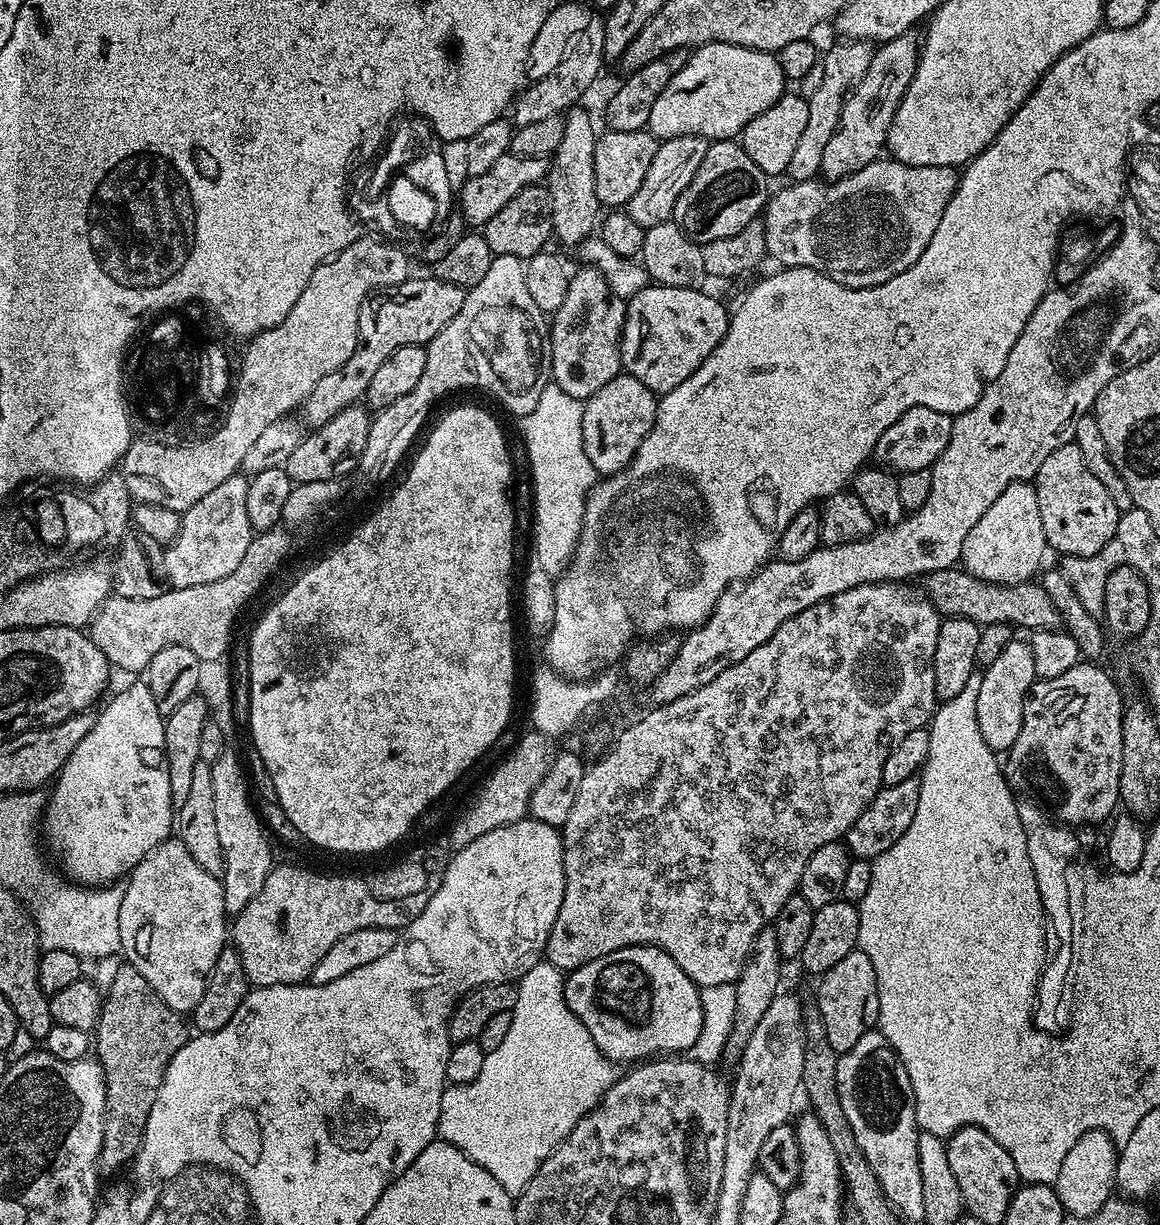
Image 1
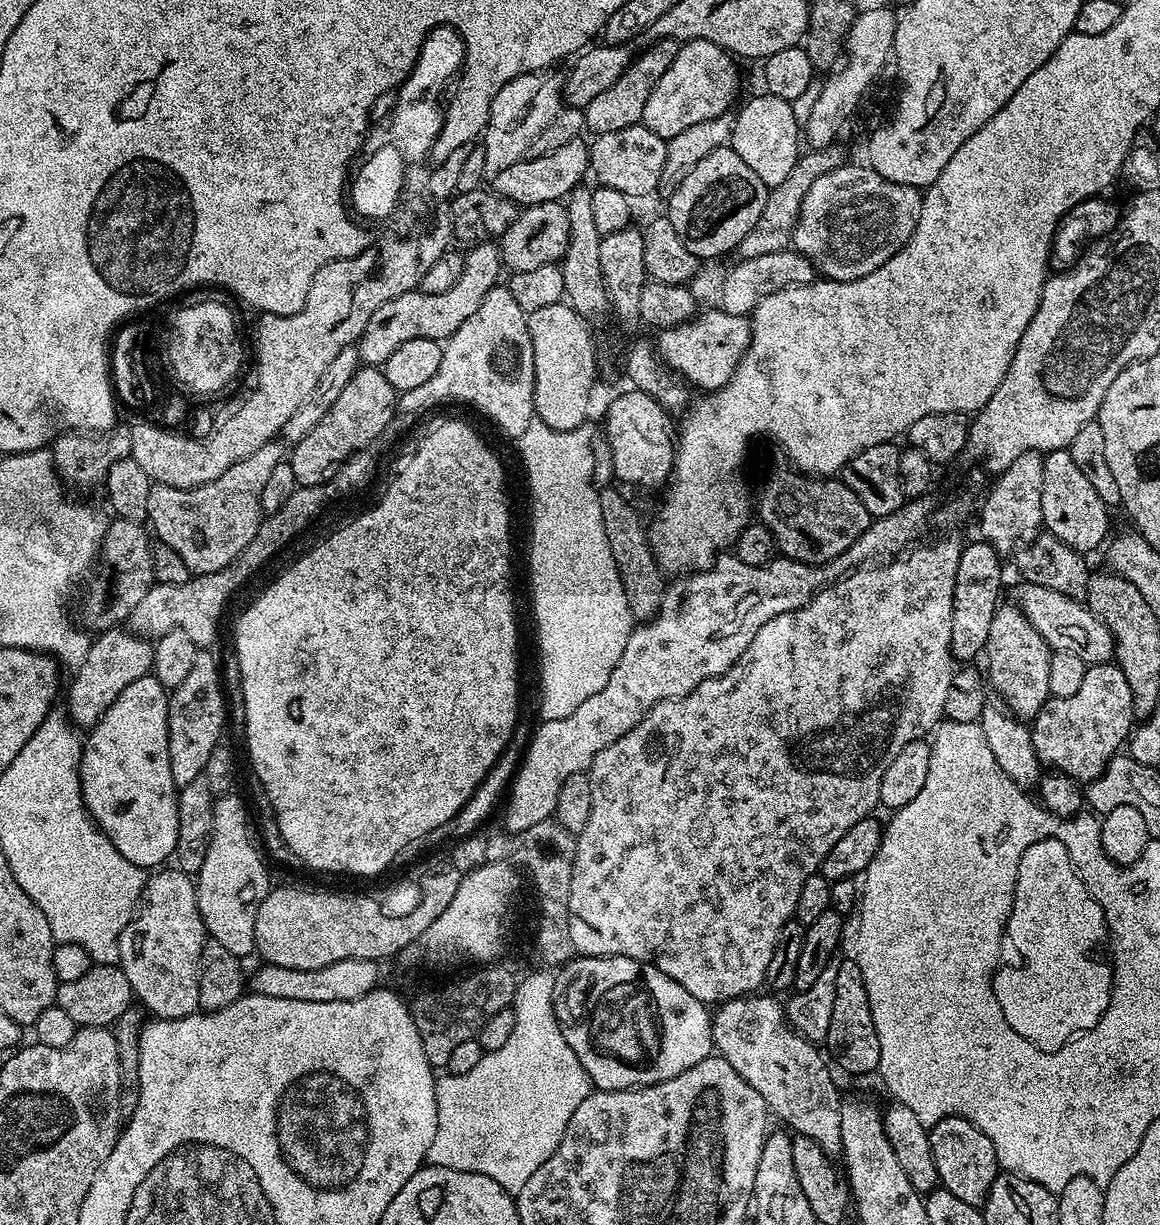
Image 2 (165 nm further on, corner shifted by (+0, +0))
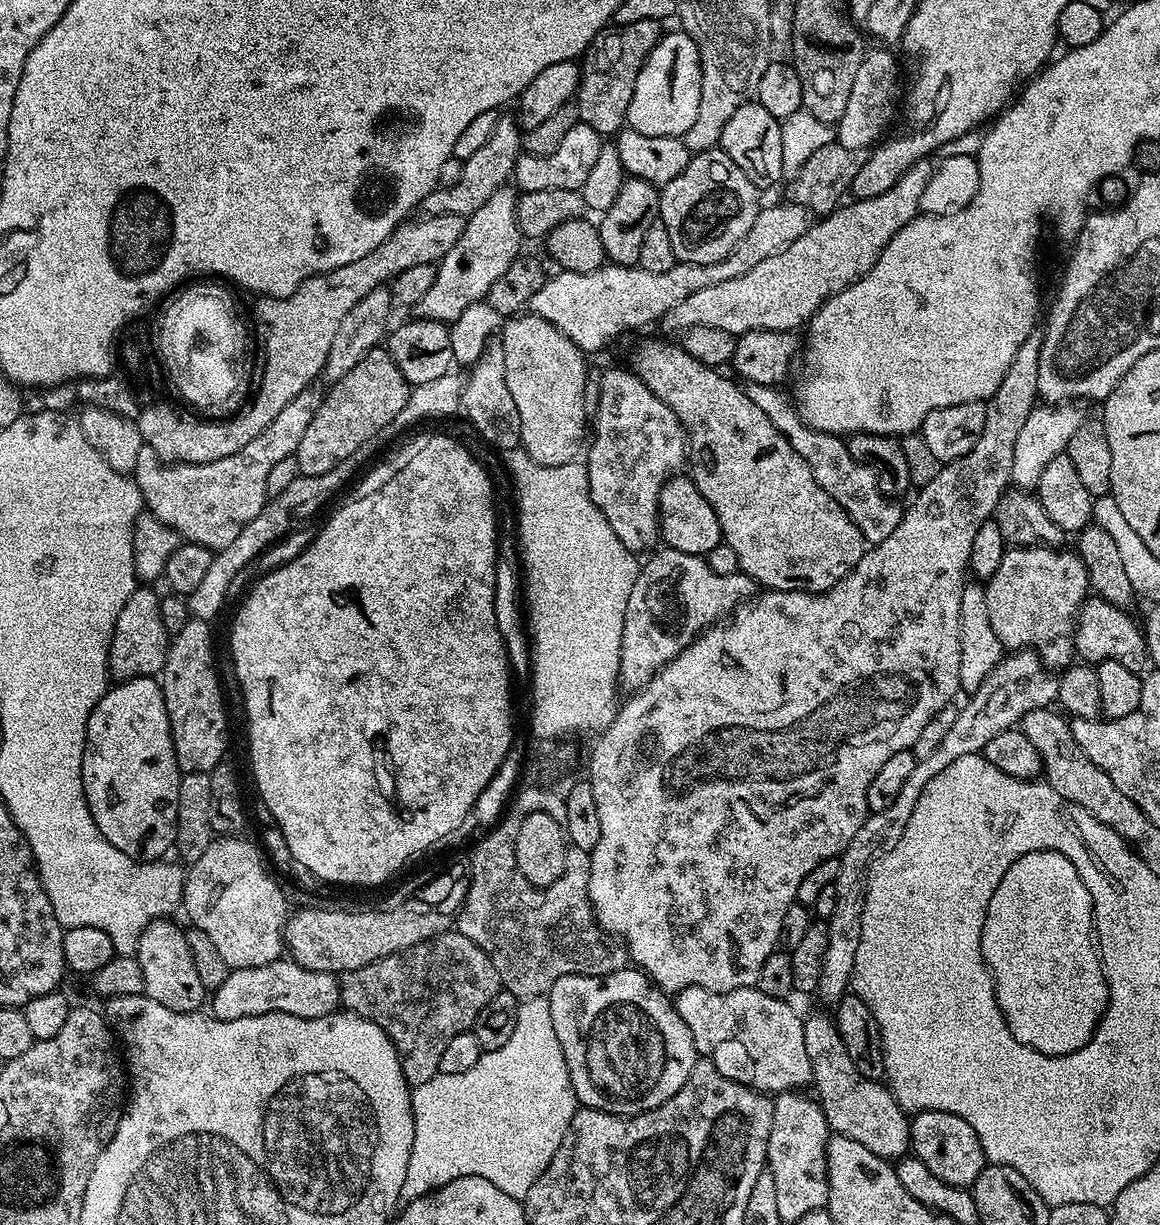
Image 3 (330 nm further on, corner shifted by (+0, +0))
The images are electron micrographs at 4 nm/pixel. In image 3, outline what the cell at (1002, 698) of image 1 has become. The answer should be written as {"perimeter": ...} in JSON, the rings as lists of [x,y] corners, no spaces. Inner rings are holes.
{"perimeter":[[[1009,547],[998,570],[984,584],[990,626],[1005,649],[1035,650],[1053,670],[1073,663],[1074,621],[1089,592],[1086,566],[1079,552],[1055,548]]]}

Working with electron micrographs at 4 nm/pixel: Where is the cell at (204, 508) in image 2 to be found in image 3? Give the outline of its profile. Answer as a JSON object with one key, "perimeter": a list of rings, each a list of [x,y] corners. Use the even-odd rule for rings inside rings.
{"perimeter":[[[319,387],[302,390],[302,394],[289,402],[258,438],[242,446],[238,454],[218,458],[218,462],[166,464],[145,443],[142,450],[138,450],[138,462],[131,473],[144,499],[145,509],[166,522],[187,543],[201,544],[213,550],[230,546],[268,503],[266,477],[270,475],[270,469],[282,462],[282,458],[295,456],[298,442],[302,442],[321,399]]]}

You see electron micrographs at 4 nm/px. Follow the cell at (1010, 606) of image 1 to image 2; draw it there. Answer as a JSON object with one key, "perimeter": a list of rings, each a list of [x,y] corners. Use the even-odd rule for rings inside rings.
{"perimeter":[[[1020,582],[1017,585],[1017,588],[1012,592],[1013,597],[1011,596],[1011,599],[1016,607],[1022,610],[1024,617],[1034,626],[1034,630],[1038,630],[1038,634],[1042,634],[1042,638],[1048,643],[1053,652],[1074,654],[1090,666],[1093,664],[1107,664],[1115,657],[1116,643],[1110,634],[1110,630],[1089,610],[1087,603],[1074,598],[1066,598],[1066,594],[1058,594],[1058,590],[1050,590],[1050,586],[1038,586],[1031,582]]]}

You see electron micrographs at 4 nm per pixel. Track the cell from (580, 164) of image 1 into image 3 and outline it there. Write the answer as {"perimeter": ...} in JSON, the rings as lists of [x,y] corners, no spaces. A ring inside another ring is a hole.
{"perimeter":[[[635,321],[625,323],[625,325],[614,334],[608,334],[604,338],[604,352],[608,355],[609,360],[607,363],[611,367],[620,368],[623,372],[629,372],[631,376],[638,378],[638,382],[650,386],[650,390],[654,390],[654,394],[658,394],[658,398],[662,398],[662,402],[666,402],[666,406],[670,406],[674,410],[674,414],[678,414],[678,420],[682,422],[684,432],[688,436],[692,481],[694,486],[698,486],[698,494],[702,494],[702,498],[706,498],[706,502],[710,502],[714,514],[718,514],[718,526],[723,543],[733,547],[734,554],[738,554],[740,571],[756,581],[761,589],[778,592],[825,592],[826,589],[833,588],[843,576],[850,574],[850,570],[854,570],[854,566],[858,566],[858,562],[864,557],[866,551],[866,541],[862,530],[858,530],[858,526],[852,521],[850,514],[826,490],[822,490],[822,486],[818,486],[818,482],[814,478],[810,466],[802,458],[802,454],[798,454],[788,439],[776,429],[774,422],[762,410],[762,406],[754,406],[754,402],[750,402],[747,391],[741,387],[735,377],[724,371],[719,363],[694,358],[694,354],[690,354],[690,350],[682,350],[682,346],[675,337],[669,336],[668,338],[654,332],[651,323]]]}

